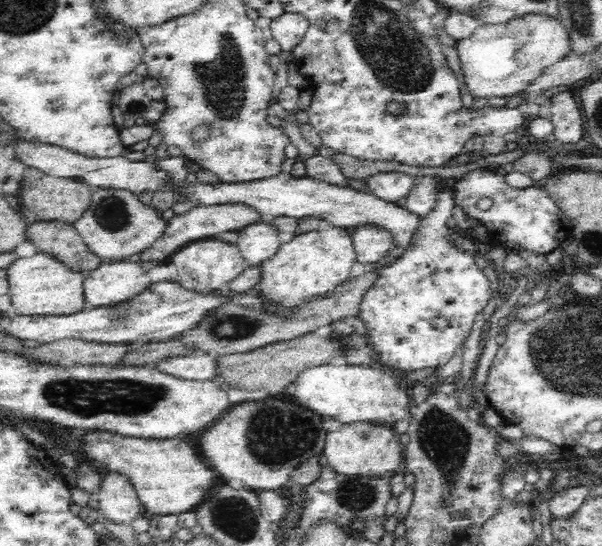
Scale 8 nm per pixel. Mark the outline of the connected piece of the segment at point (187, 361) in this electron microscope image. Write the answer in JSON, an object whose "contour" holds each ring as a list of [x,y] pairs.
{"contour":[[[206,353],[174,356],[158,360],[151,368],[181,379],[210,381],[215,375],[216,357]]]}

